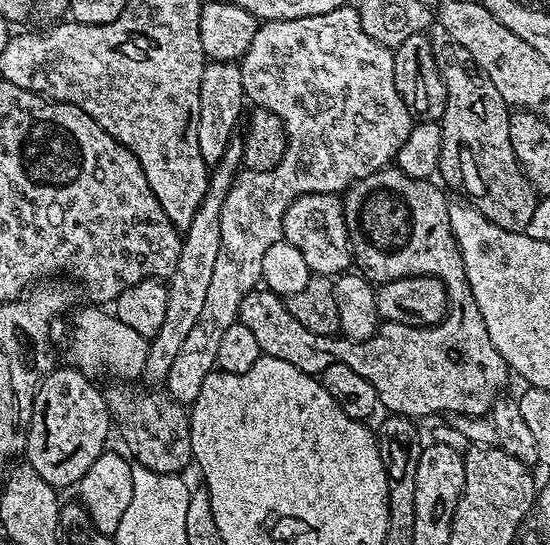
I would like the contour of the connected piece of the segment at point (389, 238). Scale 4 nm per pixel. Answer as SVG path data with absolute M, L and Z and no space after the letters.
M384 168L373 171L369 176L351 183L342 195L343 211L347 217L347 227L351 233L351 249L358 269L368 279L390 280L392 278L408 278L409 276L425 276L439 278L447 287L449 309L446 318L437 326L430 327L427 342L391 342L384 348L379 340L353 343L345 337L330 334L309 332L305 324L299 323L293 312L287 310L286 301L280 295L266 288L256 288L245 296L239 309L239 318L257 336L260 351L269 358L289 360L301 372L322 375L329 364L350 361L351 366L377 392L382 409L395 416L406 416L412 420L420 420L426 414L467 414L470 418L482 418L490 415L496 399L500 397L499 389L507 382L509 367L507 361L493 348L493 340L489 340L489 332L485 328L485 320L477 308L471 295L469 280L465 276L465 268L461 260L461 252L455 243L455 237L449 224L449 198L437 187L434 181L426 178L414 178L397 168Z

